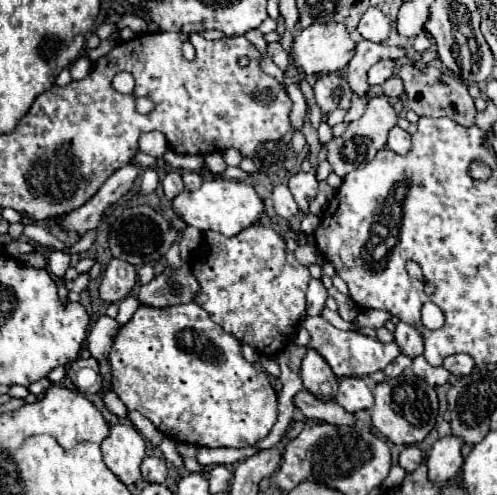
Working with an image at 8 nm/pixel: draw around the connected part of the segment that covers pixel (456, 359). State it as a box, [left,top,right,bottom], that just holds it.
[442,354,474,376]

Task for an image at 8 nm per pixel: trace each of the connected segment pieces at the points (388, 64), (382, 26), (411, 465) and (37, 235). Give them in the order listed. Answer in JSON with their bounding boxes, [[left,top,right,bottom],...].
[[368,60,396,86],[358,6,390,42],[400,446,422,472],[24,224,66,250]]

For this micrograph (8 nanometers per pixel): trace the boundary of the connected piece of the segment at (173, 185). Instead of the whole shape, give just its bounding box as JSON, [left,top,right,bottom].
[162,172,184,198]

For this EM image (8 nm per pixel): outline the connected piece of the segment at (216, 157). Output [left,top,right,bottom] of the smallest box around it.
[204,152,226,174]

